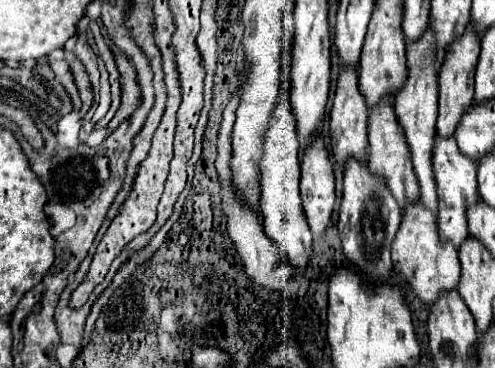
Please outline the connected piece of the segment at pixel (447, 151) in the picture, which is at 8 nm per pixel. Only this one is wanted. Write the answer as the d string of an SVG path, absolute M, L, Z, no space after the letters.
M437 136L433 142L433 174L437 184L437 196L439 196L439 208L437 208L437 224L439 224L439 236L443 242L451 240L455 246L459 246L467 238L467 204L475 202L479 198L477 194L477 164L471 158L465 158L461 154L455 138L441 138Z

